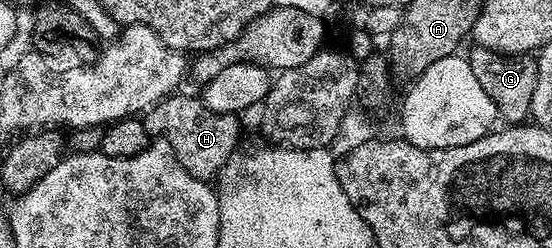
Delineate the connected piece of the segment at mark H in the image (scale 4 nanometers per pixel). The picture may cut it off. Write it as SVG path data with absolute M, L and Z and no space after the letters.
M172 93L166 99L155 104L150 111L146 112L145 122L147 124L148 136L155 139L169 141L169 149L177 157L177 161L186 171L193 173L198 179L214 180L219 171L229 161L229 157L235 154L239 143L239 115L226 115L225 113L213 113L203 104L202 98L190 99L184 93Z

